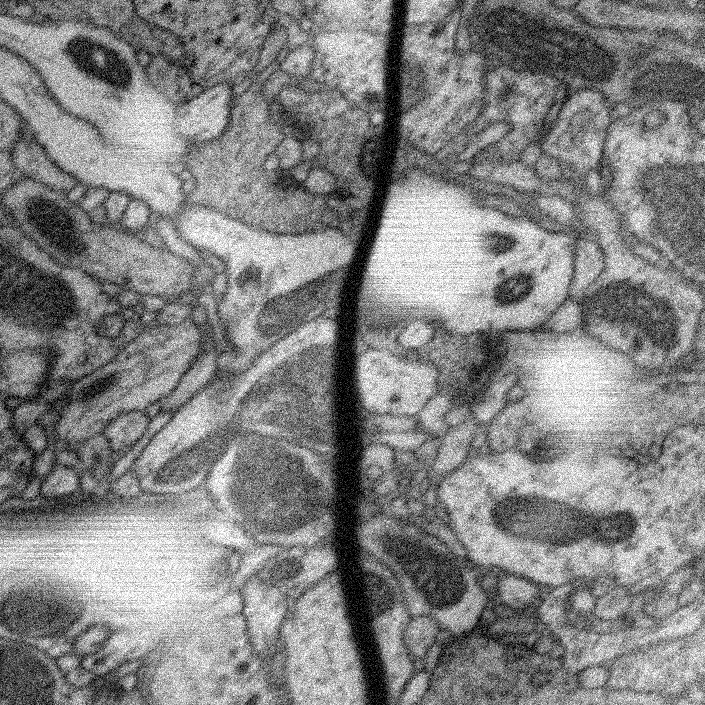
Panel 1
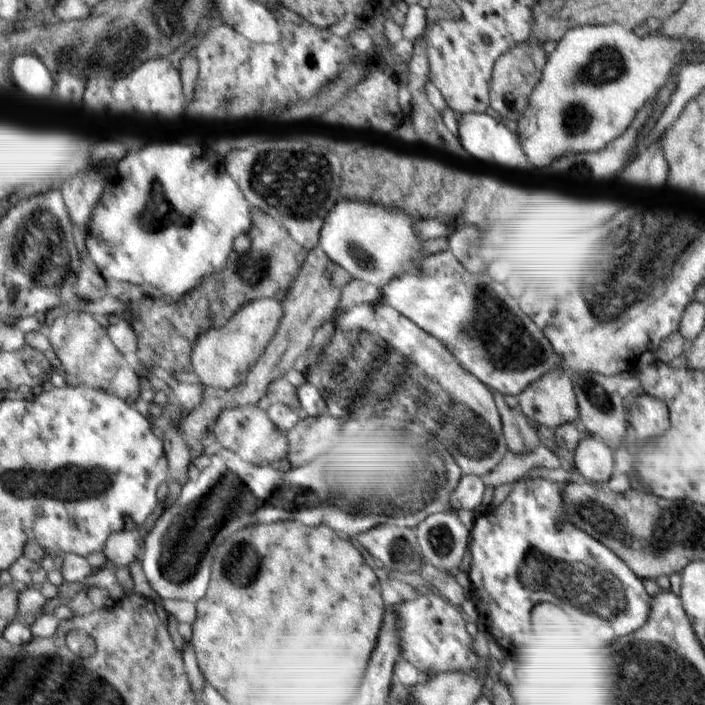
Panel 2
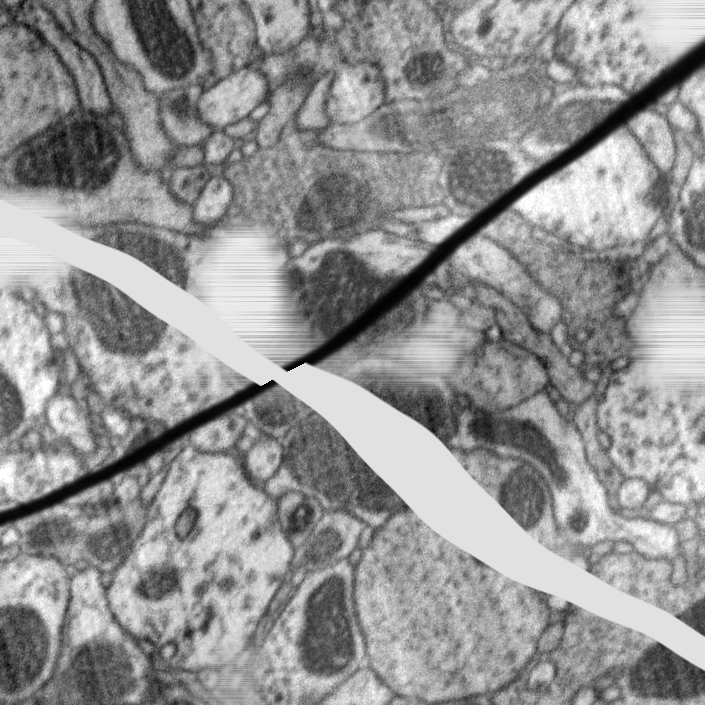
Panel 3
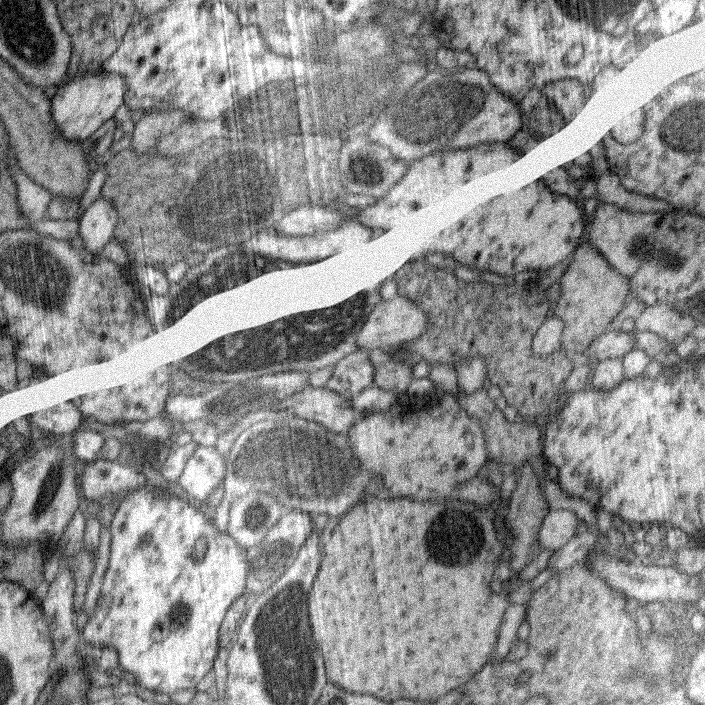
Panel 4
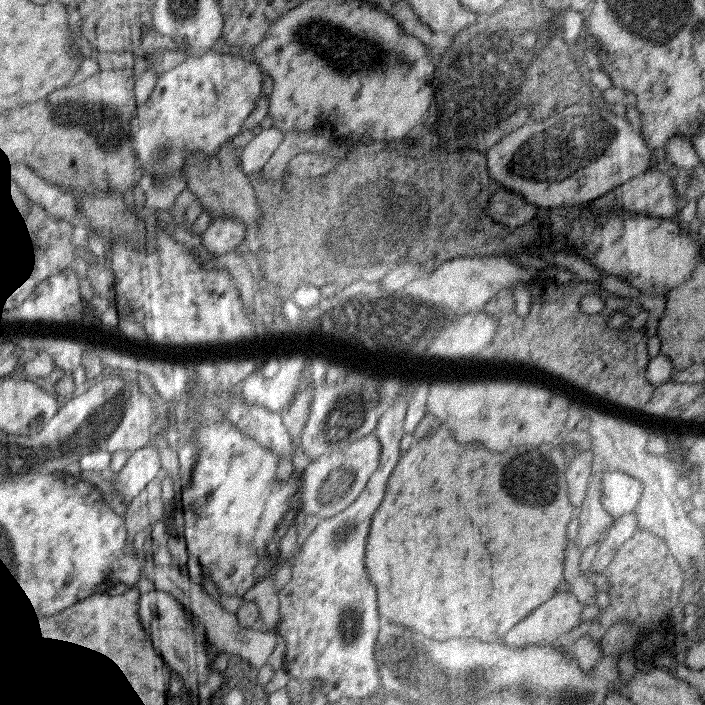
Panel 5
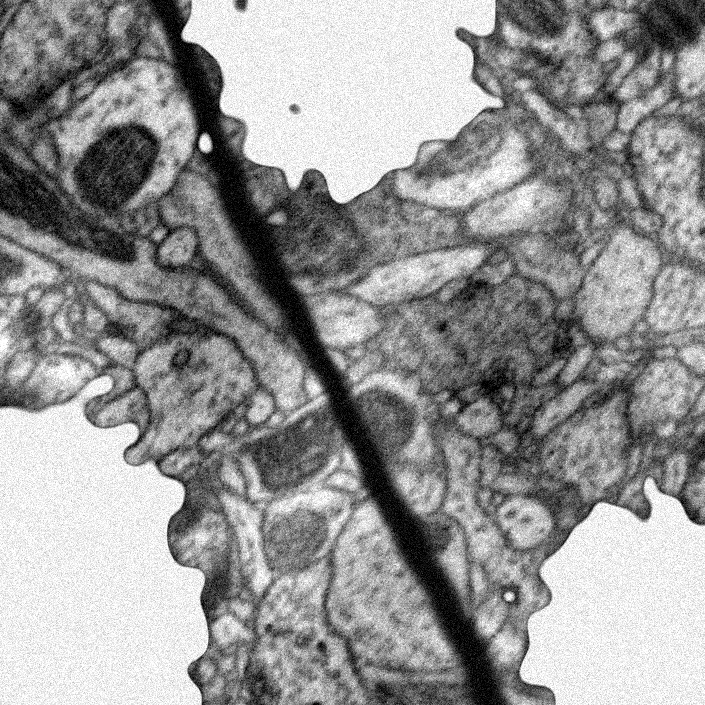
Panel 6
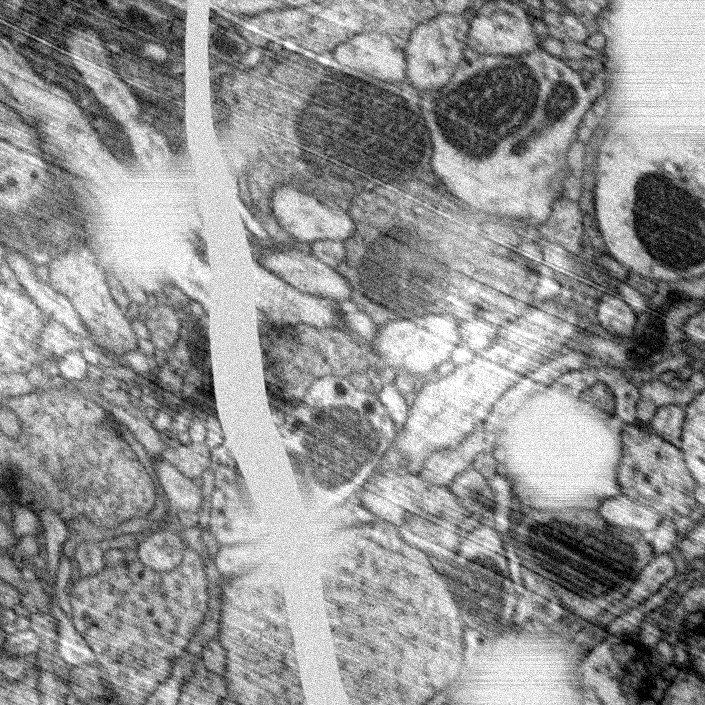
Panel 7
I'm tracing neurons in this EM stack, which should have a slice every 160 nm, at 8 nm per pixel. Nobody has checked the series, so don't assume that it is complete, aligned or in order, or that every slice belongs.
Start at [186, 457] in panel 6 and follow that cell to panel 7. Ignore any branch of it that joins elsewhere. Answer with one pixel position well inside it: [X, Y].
[621, 511]

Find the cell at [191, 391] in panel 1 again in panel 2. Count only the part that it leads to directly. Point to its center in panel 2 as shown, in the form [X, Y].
[522, 439]

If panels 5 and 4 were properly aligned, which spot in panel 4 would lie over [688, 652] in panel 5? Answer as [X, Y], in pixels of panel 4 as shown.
[645, 677]

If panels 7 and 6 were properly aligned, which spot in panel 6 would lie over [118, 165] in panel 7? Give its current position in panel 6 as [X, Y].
[590, 125]

